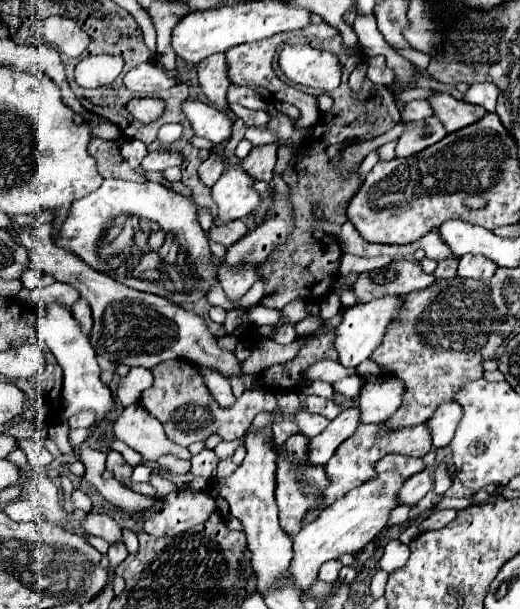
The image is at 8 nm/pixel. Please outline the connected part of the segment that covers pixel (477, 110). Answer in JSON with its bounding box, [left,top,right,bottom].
[427,92,485,132]

